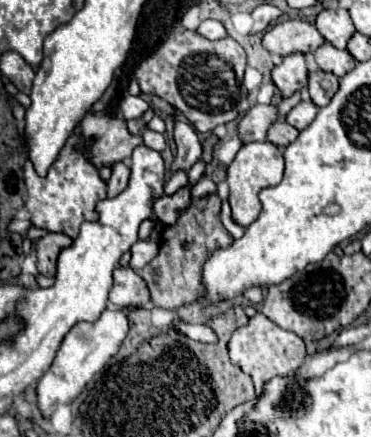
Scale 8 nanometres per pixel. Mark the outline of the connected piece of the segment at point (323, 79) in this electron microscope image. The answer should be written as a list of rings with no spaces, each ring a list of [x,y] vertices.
[[[322,70],[314,72],[314,74],[308,76],[308,90],[310,90],[312,102],[318,108],[322,108],[336,94],[336,90],[338,90],[338,78],[334,74],[330,74],[330,72],[322,72]]]

